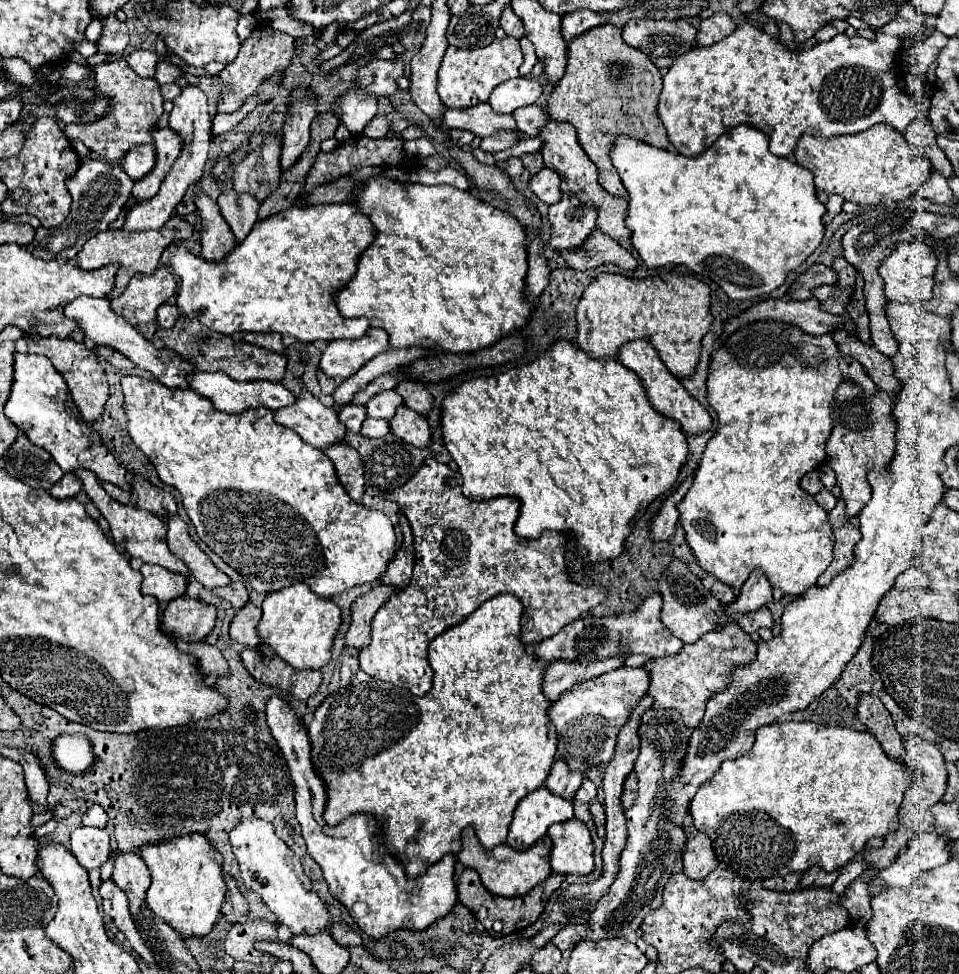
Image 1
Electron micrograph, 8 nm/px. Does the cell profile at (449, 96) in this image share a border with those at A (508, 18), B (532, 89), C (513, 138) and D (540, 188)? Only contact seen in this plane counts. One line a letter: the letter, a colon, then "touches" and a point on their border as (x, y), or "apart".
A: touches (512, 36)
B: touches (500, 84)
C: apart
D: apart

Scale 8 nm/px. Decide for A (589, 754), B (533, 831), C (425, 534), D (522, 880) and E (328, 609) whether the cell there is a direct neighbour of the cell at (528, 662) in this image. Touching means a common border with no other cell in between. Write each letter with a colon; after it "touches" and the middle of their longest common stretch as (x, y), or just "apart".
A: touches (555, 729)
B: touches (516, 808)
C: touches (450, 627)
D: touches (478, 840)
E: apart

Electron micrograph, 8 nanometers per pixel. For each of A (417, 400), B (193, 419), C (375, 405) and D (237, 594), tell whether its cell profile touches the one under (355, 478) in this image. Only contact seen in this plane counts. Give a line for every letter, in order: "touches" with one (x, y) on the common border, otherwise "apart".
A: apart
B: touches (338, 479)
C: apart
D: apart

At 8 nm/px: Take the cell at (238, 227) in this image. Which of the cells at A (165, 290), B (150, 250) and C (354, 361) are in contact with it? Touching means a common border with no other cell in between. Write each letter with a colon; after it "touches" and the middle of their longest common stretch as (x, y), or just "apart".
A: apart
B: apart
C: apart

